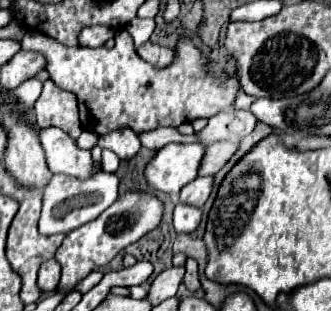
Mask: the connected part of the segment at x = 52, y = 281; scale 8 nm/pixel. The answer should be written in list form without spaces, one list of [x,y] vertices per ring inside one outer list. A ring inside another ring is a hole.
[[[55,259],[43,261],[41,269],[39,269],[39,287],[45,293],[53,293],[59,285],[59,277],[61,277],[61,265]]]

